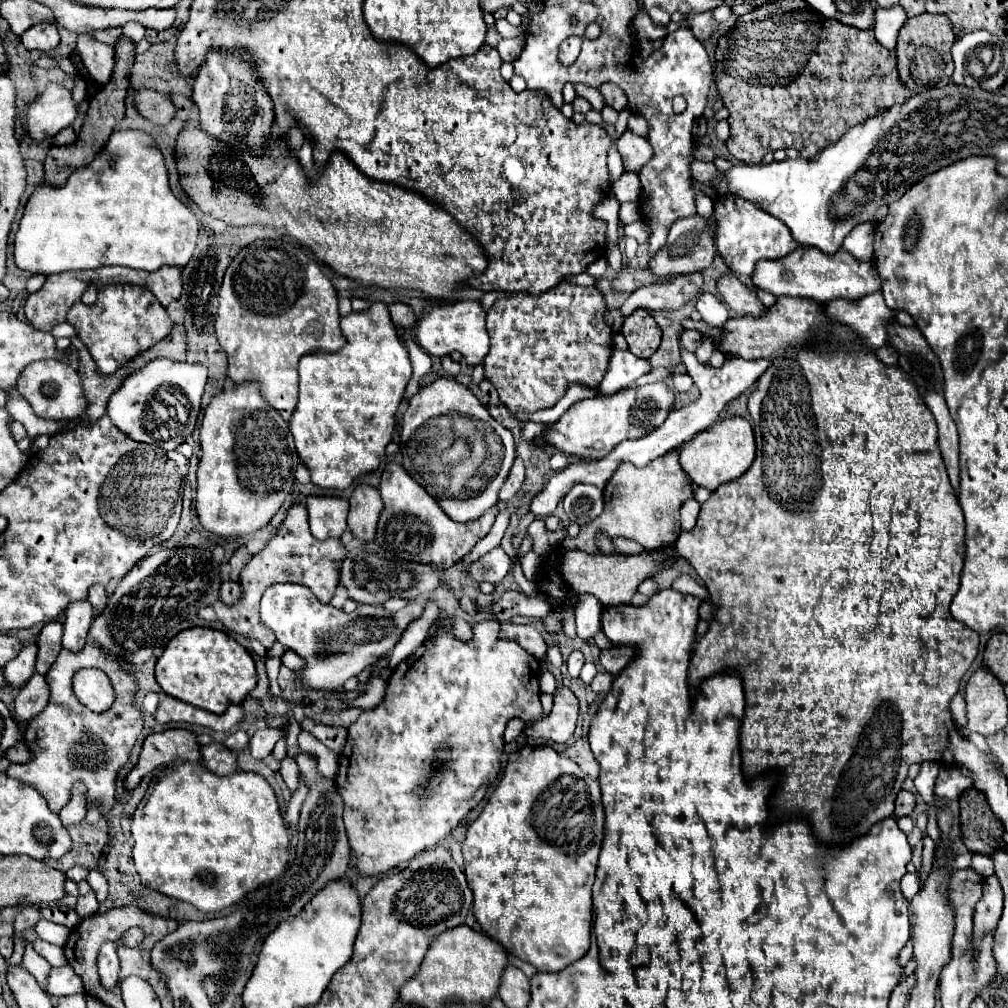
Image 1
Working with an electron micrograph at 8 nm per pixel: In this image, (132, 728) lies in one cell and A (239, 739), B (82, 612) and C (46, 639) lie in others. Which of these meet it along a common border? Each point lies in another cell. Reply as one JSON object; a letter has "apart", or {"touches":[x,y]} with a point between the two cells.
{"A":"apart","B":{"touches":[77,650]},"C":{"touches":[54,661]}}

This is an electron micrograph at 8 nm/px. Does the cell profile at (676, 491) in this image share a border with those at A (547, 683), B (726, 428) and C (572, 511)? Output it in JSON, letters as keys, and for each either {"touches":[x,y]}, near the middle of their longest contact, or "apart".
{"A":"apart","B":{"touches":[684,469]},"C":{"touches":[600,513]}}

